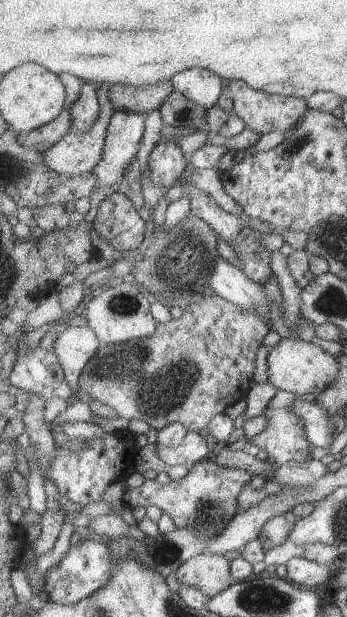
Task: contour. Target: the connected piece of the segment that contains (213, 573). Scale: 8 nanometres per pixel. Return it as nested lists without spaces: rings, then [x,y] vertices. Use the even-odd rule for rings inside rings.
[[[219,554],[192,557],[176,573],[181,585],[198,587],[212,598],[237,583],[232,574],[232,561]]]

